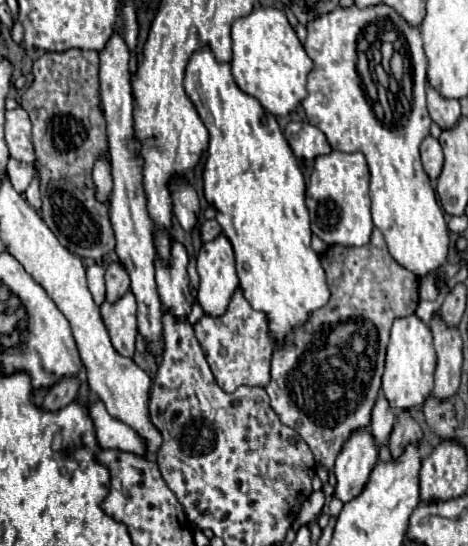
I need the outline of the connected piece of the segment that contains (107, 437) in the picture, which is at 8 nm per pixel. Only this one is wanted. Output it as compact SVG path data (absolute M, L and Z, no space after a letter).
M92 399L88 405L90 419L96 427L96 439L102 449L118 449L122 453L134 453L138 457L146 457L146 439L138 435L136 429L130 429L124 421L118 421L106 413L102 401Z

